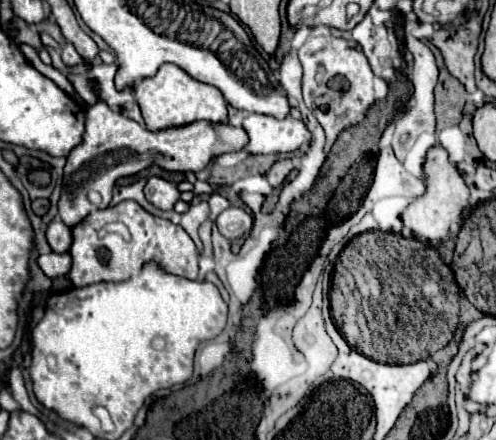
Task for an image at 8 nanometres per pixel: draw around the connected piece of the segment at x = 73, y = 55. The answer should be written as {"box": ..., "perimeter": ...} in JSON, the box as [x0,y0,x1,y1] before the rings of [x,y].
{"box":[61,43,83,67],"perimeter":[[[65,43],[65,47],[63,47],[63,53],[61,53],[61,55],[63,55],[63,63],[65,63],[65,65],[69,65],[69,67],[83,63],[81,55],[75,51],[75,47],[73,47],[71,43]]]}

